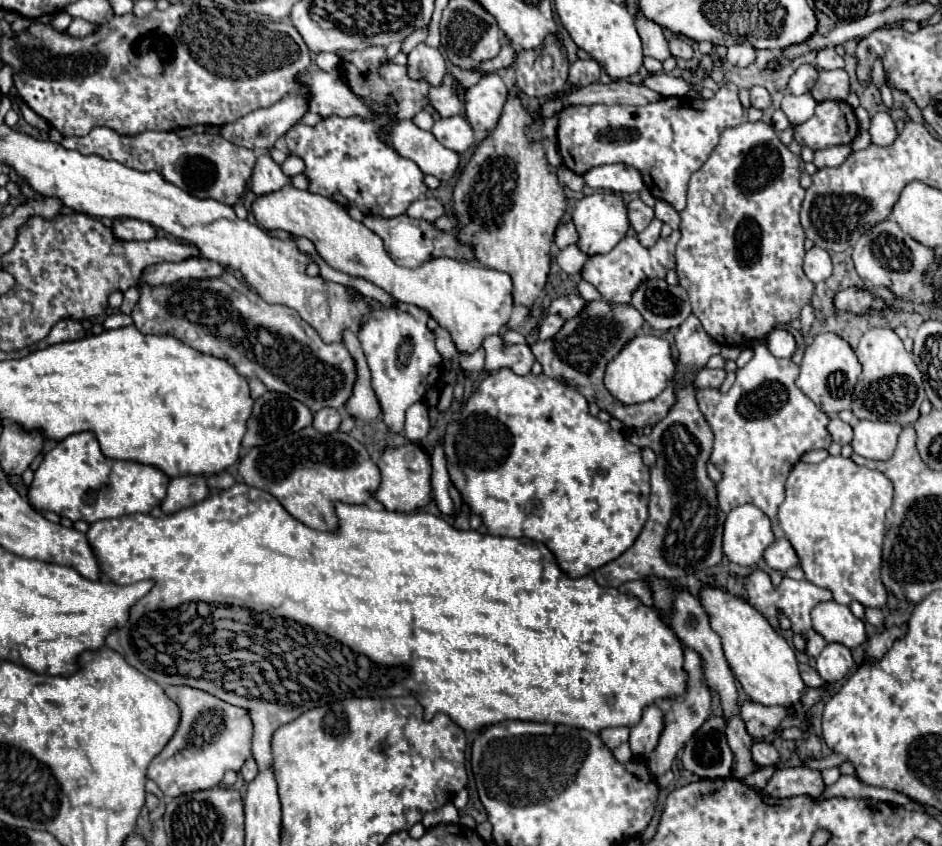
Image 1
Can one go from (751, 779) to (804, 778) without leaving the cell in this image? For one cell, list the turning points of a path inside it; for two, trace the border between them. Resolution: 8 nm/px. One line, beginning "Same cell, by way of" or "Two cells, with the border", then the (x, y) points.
Two cells, with the border (761, 792), (765, 788), (766, 782), (773, 776), (773, 773), (776, 771), (776, 768)

